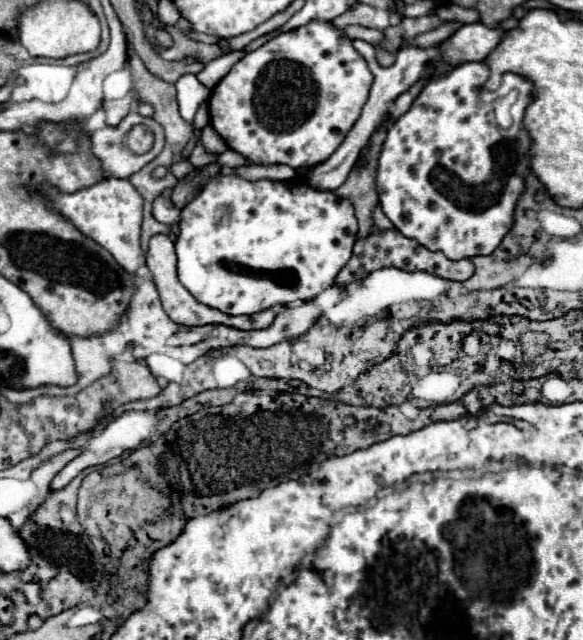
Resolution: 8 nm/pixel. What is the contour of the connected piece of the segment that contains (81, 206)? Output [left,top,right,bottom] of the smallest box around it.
[45,178,145,274]

